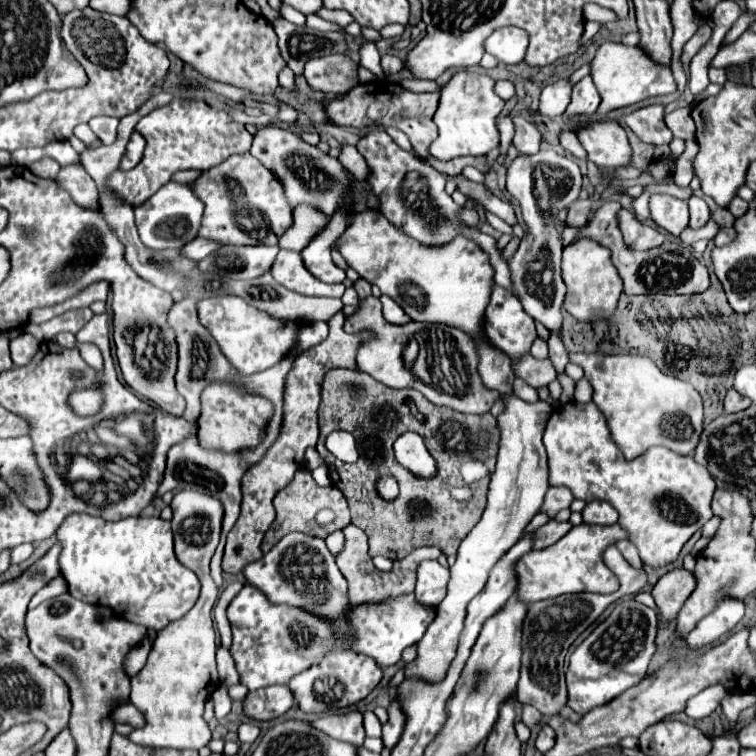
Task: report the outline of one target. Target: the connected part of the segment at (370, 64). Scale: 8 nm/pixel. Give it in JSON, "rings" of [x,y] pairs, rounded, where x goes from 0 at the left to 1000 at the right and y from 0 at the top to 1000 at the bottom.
{"rings":[[[484,56],[475,67],[476,86],[489,93],[500,104],[508,103],[508,95],[504,89],[504,74],[492,56]]]}

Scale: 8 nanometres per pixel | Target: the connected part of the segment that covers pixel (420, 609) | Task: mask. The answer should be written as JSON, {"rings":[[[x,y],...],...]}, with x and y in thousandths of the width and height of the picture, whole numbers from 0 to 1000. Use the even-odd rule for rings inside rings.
{"rings":[[[533,787],[499,800],[488,798],[478,803],[464,803],[464,813],[467,813],[462,816],[467,821],[464,827],[470,827],[470,835],[472,835],[470,861],[493,869],[504,882],[515,882],[528,877],[536,856],[557,848],[567,824],[575,819],[575,806],[554,800],[549,795],[549,787]]]}

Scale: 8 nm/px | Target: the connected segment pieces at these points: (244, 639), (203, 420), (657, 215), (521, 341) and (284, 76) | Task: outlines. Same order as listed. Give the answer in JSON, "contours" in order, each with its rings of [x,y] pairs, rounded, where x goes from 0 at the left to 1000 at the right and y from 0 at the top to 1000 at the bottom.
{"contours":[[[[329,771],[321,774],[316,787],[303,800],[300,816],[308,832],[306,866],[311,872],[316,903],[321,903],[329,914],[364,903],[380,903],[393,890],[409,885],[433,864],[433,848],[440,835],[430,819],[419,819],[401,806],[358,800],[353,790]]],[[[279,504],[276,512],[266,520],[266,549],[263,549],[263,586],[271,594],[292,597],[292,599],[316,599],[321,594],[340,591],[351,567],[361,552],[361,533],[351,525],[324,520],[308,507],[300,504]]],[[[866,255],[858,263],[858,279],[861,279],[861,290],[893,313],[898,313],[898,308],[909,300],[911,292],[909,266]]],[[[657,377],[642,411],[642,440],[647,451],[673,472],[694,470],[710,443],[705,422],[694,414],[687,396]]],[[[380,86],[369,97],[369,112],[377,115],[377,118],[382,118],[382,120],[390,118],[390,99],[388,99],[388,94]]]]}

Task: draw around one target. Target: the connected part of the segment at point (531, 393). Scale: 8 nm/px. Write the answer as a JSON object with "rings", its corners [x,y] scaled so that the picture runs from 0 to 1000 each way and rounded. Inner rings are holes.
{"rings":[[[681,501],[681,507],[679,507],[679,522],[692,528],[692,530],[697,530],[697,533],[710,533],[713,530],[710,528],[710,517],[702,509],[697,509],[694,504],[689,504],[689,501]]]}

